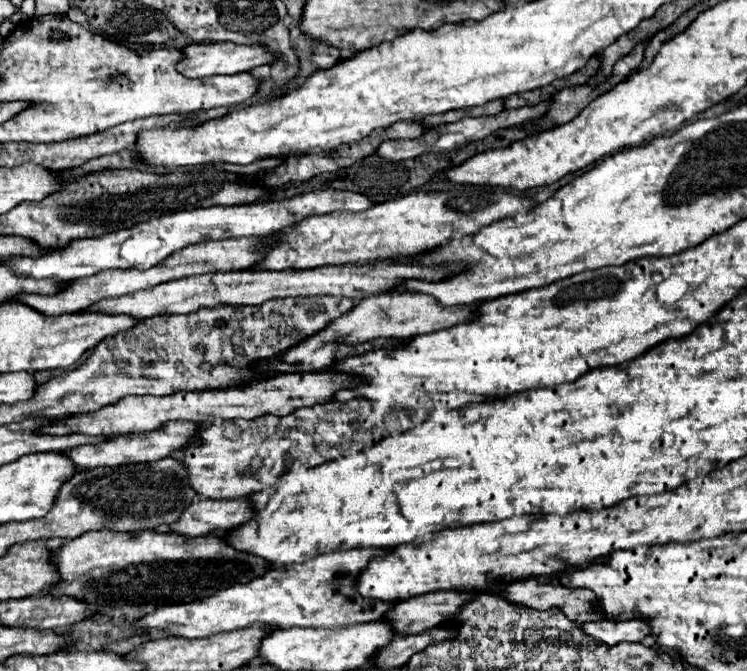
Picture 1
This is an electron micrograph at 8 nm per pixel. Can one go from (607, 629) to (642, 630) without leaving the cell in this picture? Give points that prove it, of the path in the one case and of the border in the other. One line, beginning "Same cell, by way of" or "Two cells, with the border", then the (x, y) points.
Same cell, by way of (631, 628), (643, 626)

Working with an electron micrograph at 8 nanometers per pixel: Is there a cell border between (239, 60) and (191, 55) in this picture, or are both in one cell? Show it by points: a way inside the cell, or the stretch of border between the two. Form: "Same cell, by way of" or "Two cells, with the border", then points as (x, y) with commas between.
Same cell, by way of (207, 49)

